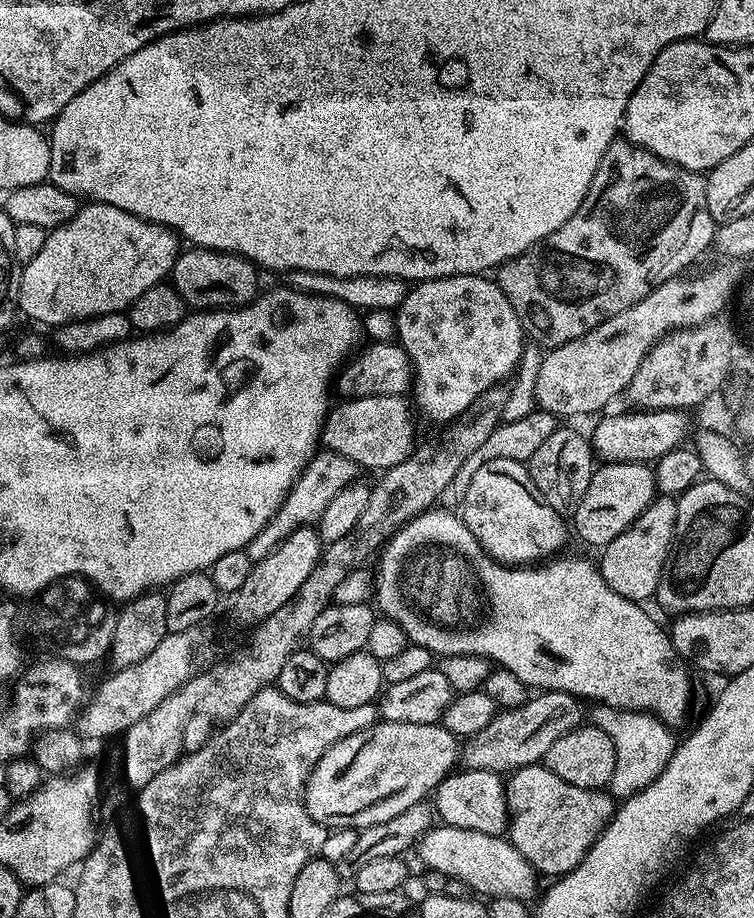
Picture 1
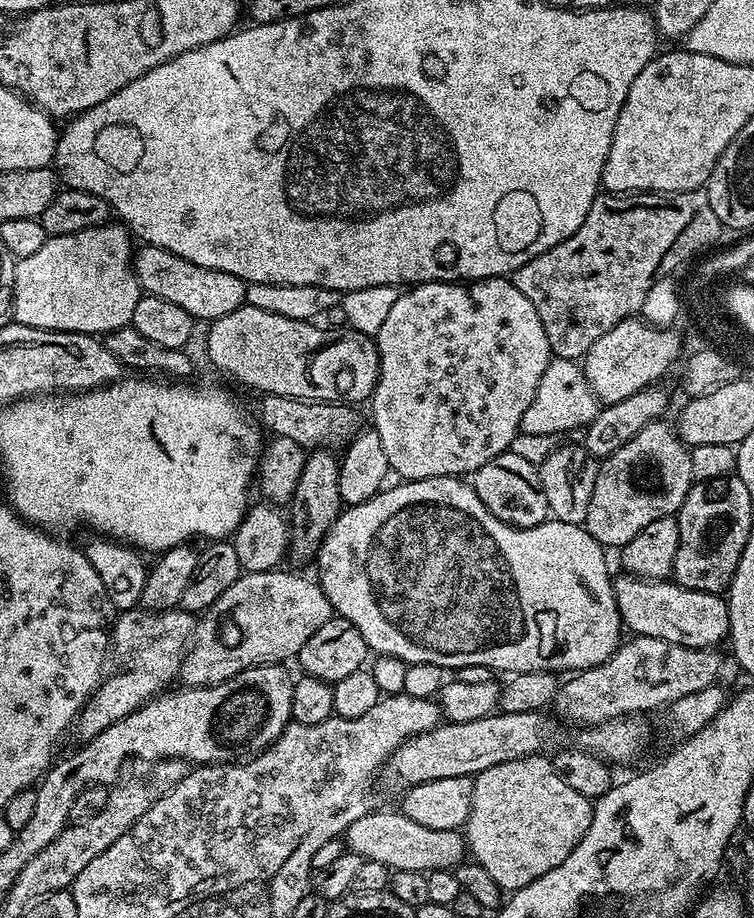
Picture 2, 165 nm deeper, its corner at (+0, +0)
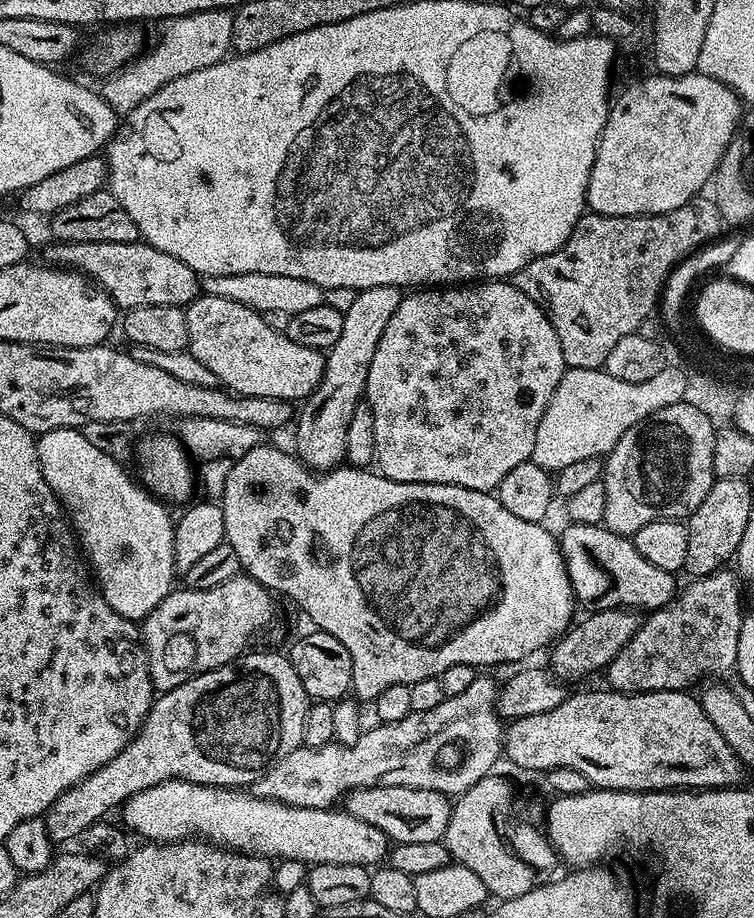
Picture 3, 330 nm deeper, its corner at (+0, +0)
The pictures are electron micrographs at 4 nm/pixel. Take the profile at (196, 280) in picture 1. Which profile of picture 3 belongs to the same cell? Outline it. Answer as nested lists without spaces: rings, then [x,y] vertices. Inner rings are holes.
[[[78,242],[77,244],[49,243],[43,259],[49,265],[75,270],[99,284],[113,300],[117,309],[138,306],[174,306],[184,308],[202,292],[202,280],[186,262],[162,254],[143,242]]]

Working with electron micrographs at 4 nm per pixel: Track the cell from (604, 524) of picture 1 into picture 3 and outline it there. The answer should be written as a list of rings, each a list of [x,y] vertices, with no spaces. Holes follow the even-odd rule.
[[[683,402],[666,406],[630,426],[602,464],[606,490],[603,527],[633,537],[642,526],[659,520],[687,521],[710,494],[714,474],[714,438],[718,428],[706,414]]]

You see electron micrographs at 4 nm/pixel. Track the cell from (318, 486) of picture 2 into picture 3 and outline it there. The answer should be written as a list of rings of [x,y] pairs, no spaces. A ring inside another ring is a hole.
[[[374,286],[359,289],[350,310],[343,312],[342,338],[327,349],[324,377],[317,388],[303,401],[294,420],[296,448],[294,454],[313,470],[338,468],[346,460],[346,430],[354,410],[361,403],[366,386],[366,374],[370,362],[374,362],[374,350],[378,350],[378,338],[386,330],[394,310],[398,310],[402,299],[401,289],[394,286]]]

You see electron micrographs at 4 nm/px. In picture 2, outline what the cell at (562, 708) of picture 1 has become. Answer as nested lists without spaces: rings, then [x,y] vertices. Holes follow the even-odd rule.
[[[633,635],[625,639],[616,652],[593,668],[586,668],[567,677],[568,680],[556,689],[554,709],[564,720],[575,726],[591,726],[613,720],[618,716],[636,716],[652,712],[655,708],[667,709],[678,698],[686,698],[686,694],[698,694],[698,690],[706,690],[706,686],[717,683],[720,676],[719,651],[711,648],[687,648],[674,642],[662,642],[662,638],[646,638]]]

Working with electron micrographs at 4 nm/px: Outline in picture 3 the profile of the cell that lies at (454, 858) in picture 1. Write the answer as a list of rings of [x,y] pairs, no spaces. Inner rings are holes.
[[[167,780],[134,794],[124,801],[123,812],[123,827],[129,833],[137,832],[141,841],[154,844],[205,838],[233,851],[297,860],[309,866],[326,862],[376,866],[390,851],[389,838],[382,830],[335,807],[299,808],[267,800],[248,790],[205,788],[185,780]],[[147,812],[148,820],[144,817]]]

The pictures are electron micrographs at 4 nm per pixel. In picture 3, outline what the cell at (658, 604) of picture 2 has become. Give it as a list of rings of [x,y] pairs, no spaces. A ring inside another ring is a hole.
[[[569,523],[567,525],[568,529],[564,533],[559,533],[558,539],[560,541],[560,553],[564,556],[564,565],[568,571],[568,577],[572,583],[572,592],[576,596],[577,601],[581,605],[585,604],[585,609],[595,610],[601,612],[607,608],[627,608],[629,610],[641,610],[640,608],[645,608],[645,613],[651,614],[656,611],[658,608],[664,608],[669,604],[672,599],[677,595],[678,584],[676,588],[676,579],[677,577],[673,573],[662,570],[659,566],[653,566],[650,562],[646,562],[646,558],[642,558],[642,554],[638,554],[638,550],[632,544],[631,539],[626,536],[619,536],[614,534],[609,528],[605,528],[599,524],[573,524]]]

